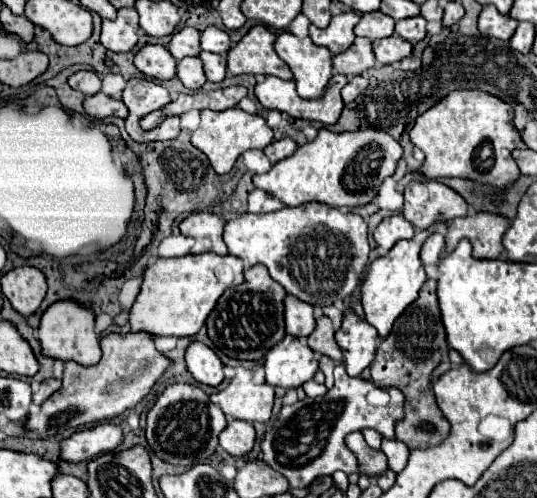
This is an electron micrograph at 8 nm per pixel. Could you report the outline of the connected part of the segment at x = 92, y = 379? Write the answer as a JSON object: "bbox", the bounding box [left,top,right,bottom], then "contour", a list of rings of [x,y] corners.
{"bbox":[24,333,170,439],"contour":[[[128,333],[128,335],[108,335],[100,339],[102,359],[94,367],[80,367],[76,363],[66,363],[64,369],[64,387],[54,393],[48,401],[40,405],[36,415],[30,415],[24,421],[26,431],[36,431],[40,439],[58,435],[68,427],[90,425],[98,421],[114,419],[116,415],[132,409],[142,401],[156,379],[168,369],[170,361],[156,351],[154,341],[148,333]]]}

